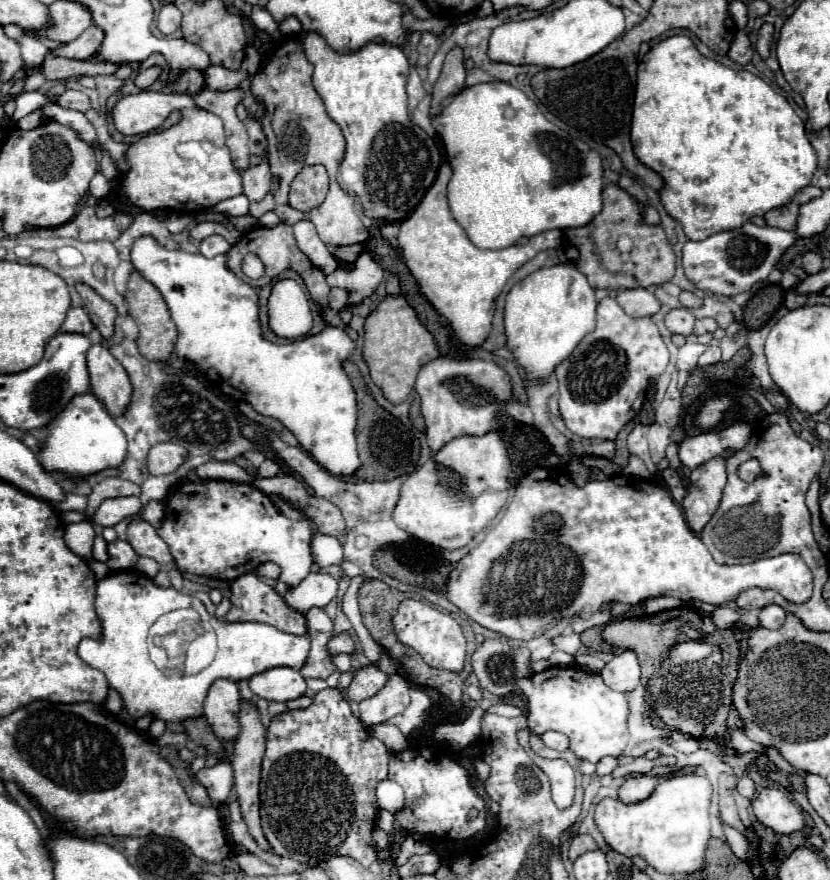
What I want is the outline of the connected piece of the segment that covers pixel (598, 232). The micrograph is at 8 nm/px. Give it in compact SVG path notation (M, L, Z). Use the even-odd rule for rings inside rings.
M615 184L603 188L603 210L581 228L563 230L565 240L579 250L575 262L577 270L589 280L593 288L649 288L669 282L675 274L675 254L665 238L661 226L647 226L641 216L641 204L637 204L625 190ZM627 236L631 248L621 252L617 248L619 238Z

